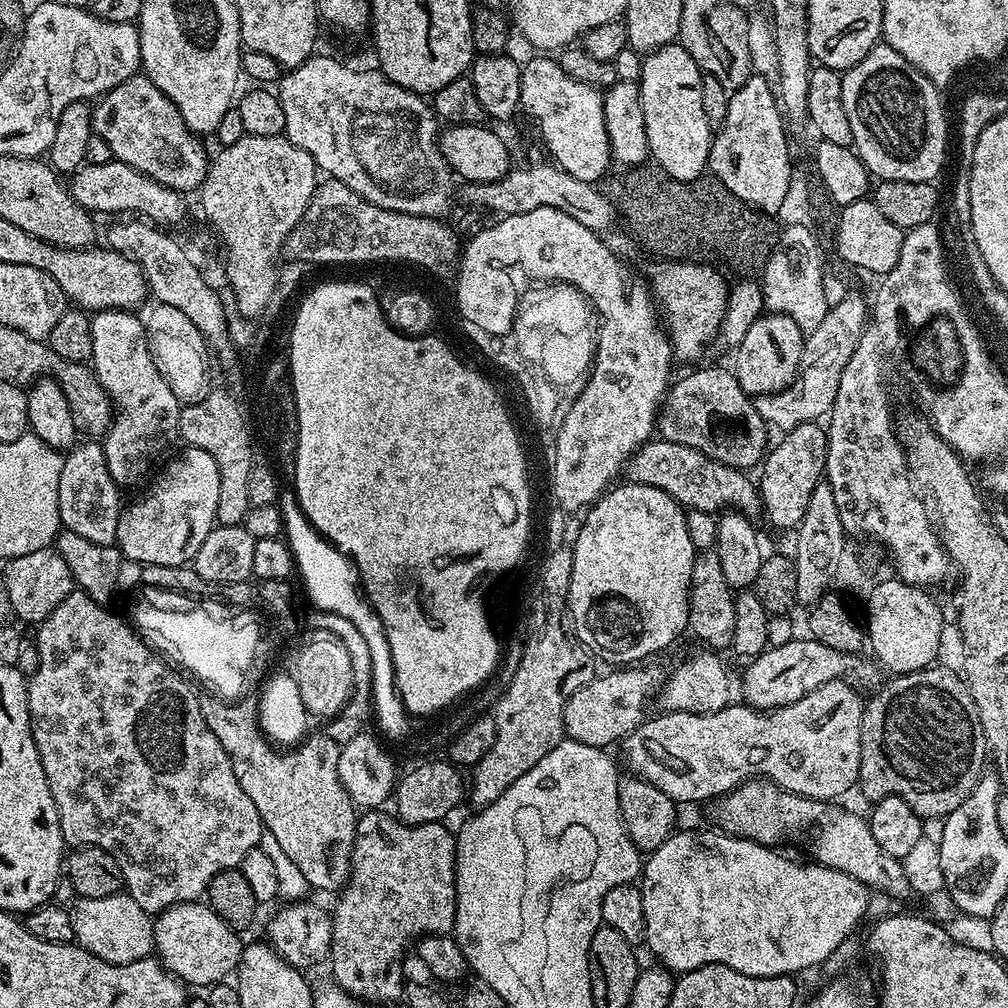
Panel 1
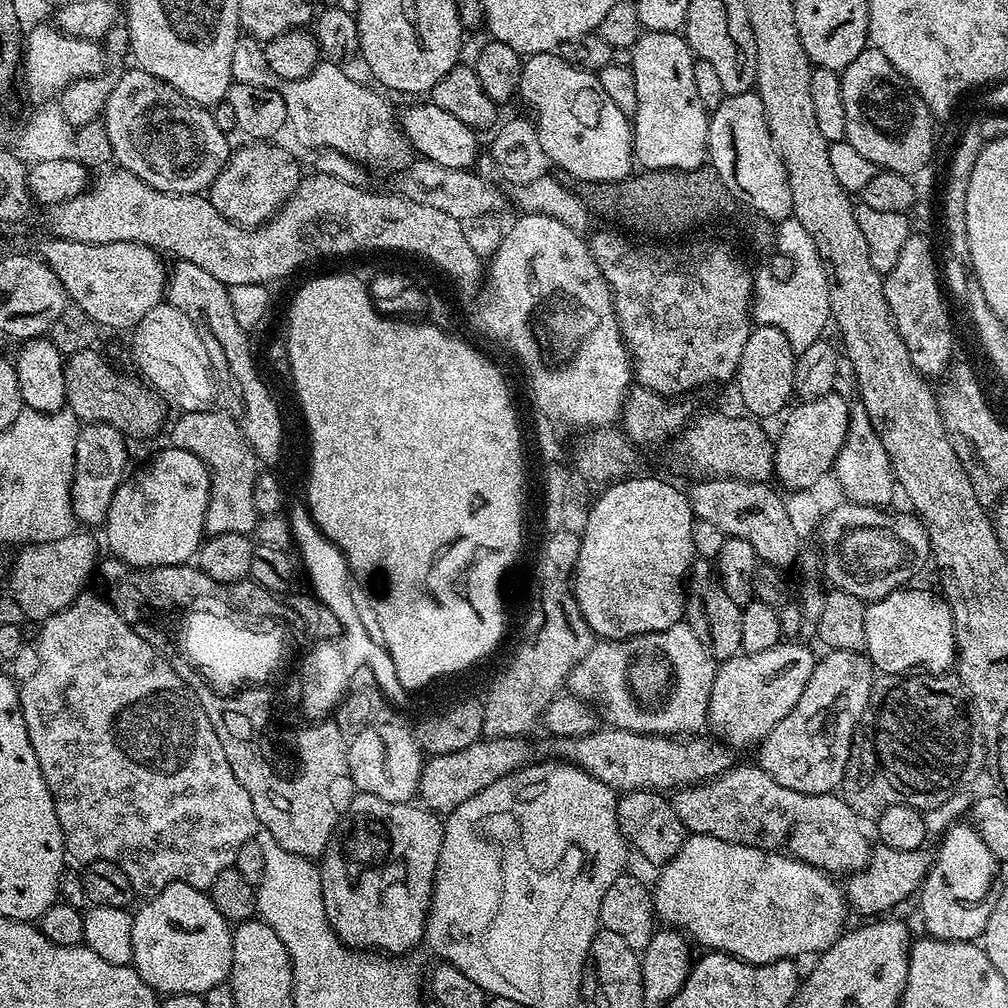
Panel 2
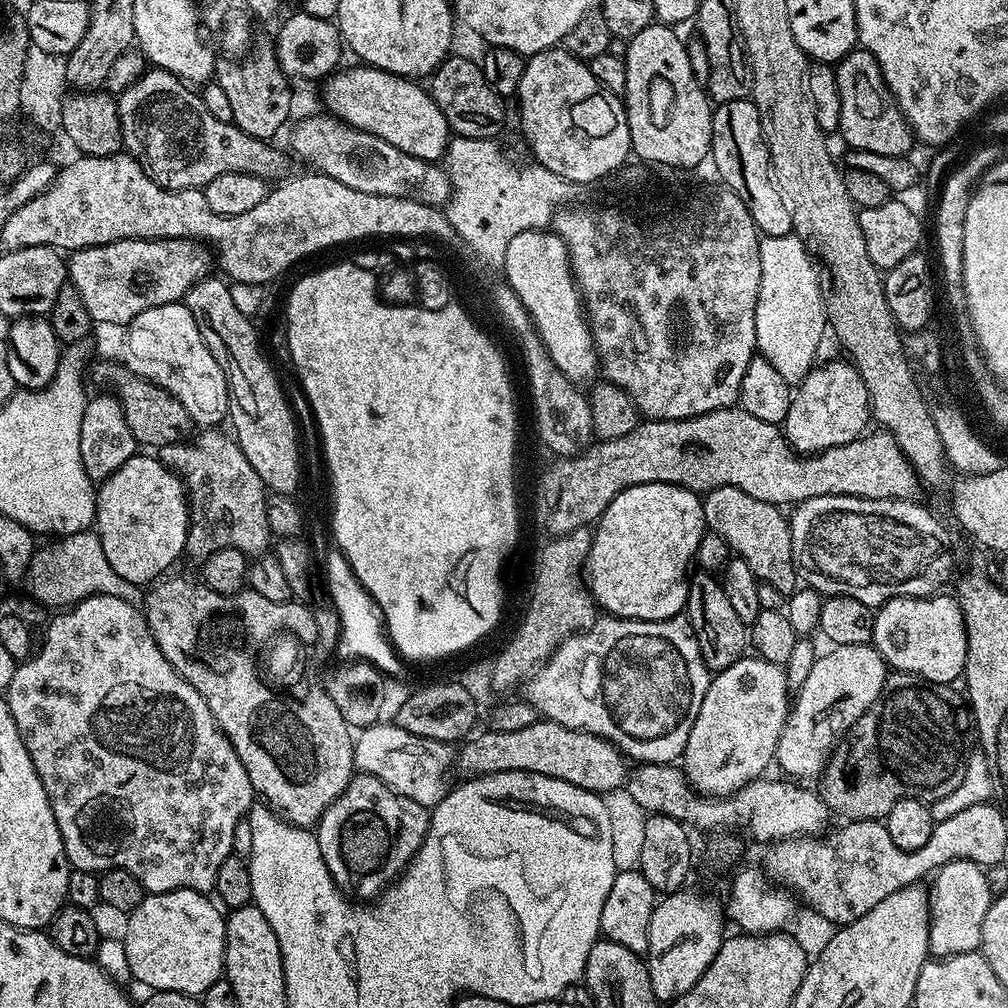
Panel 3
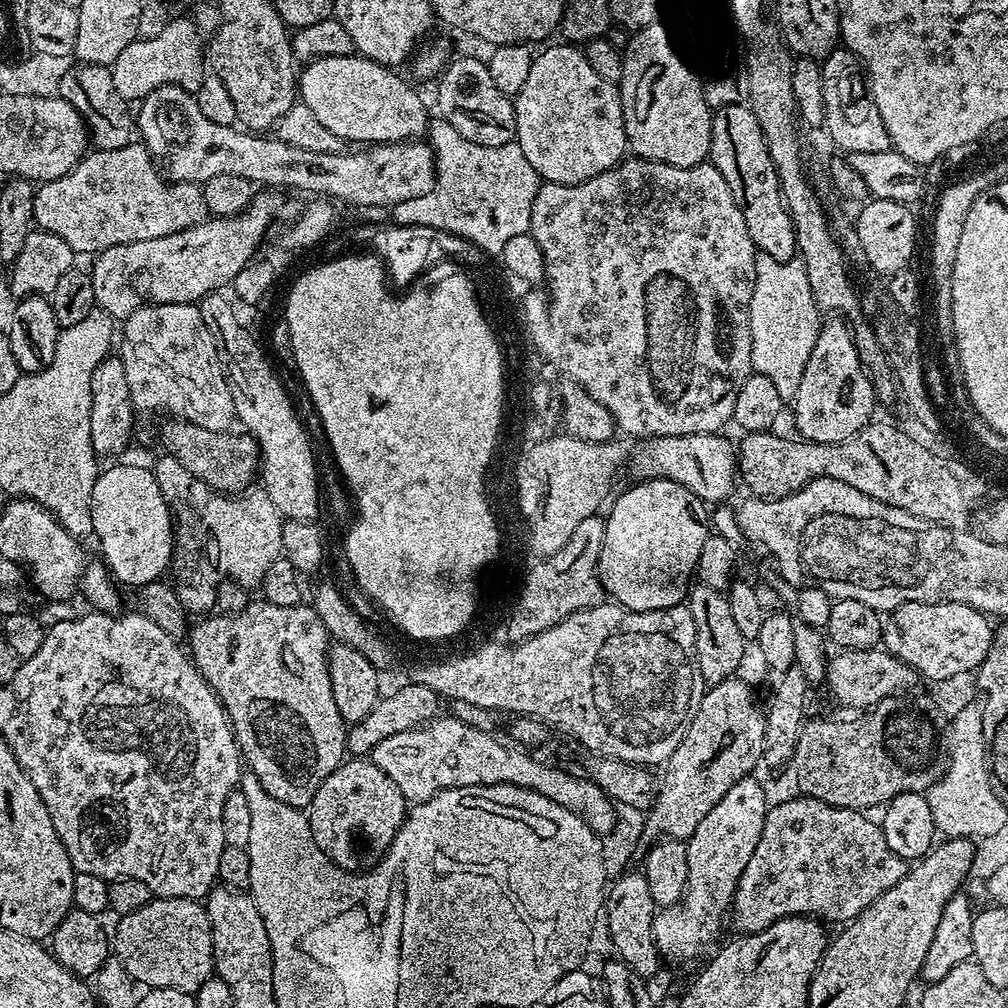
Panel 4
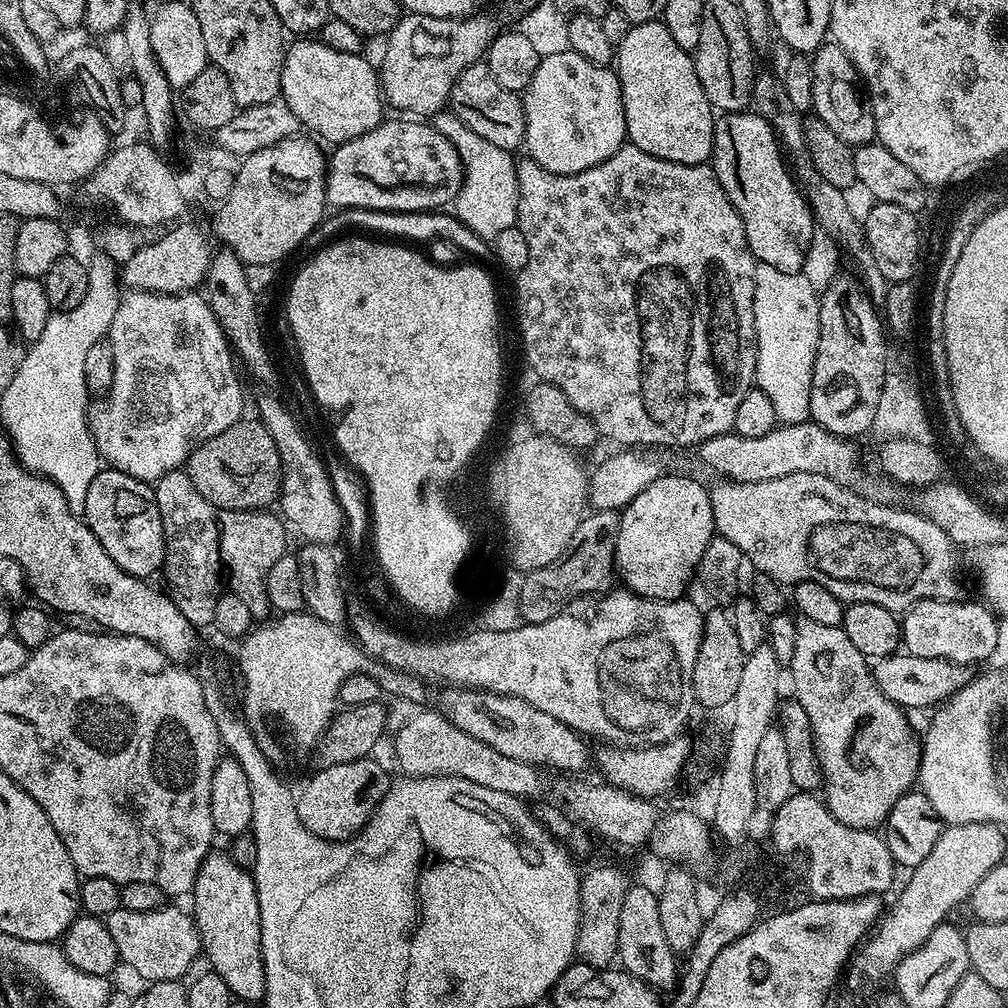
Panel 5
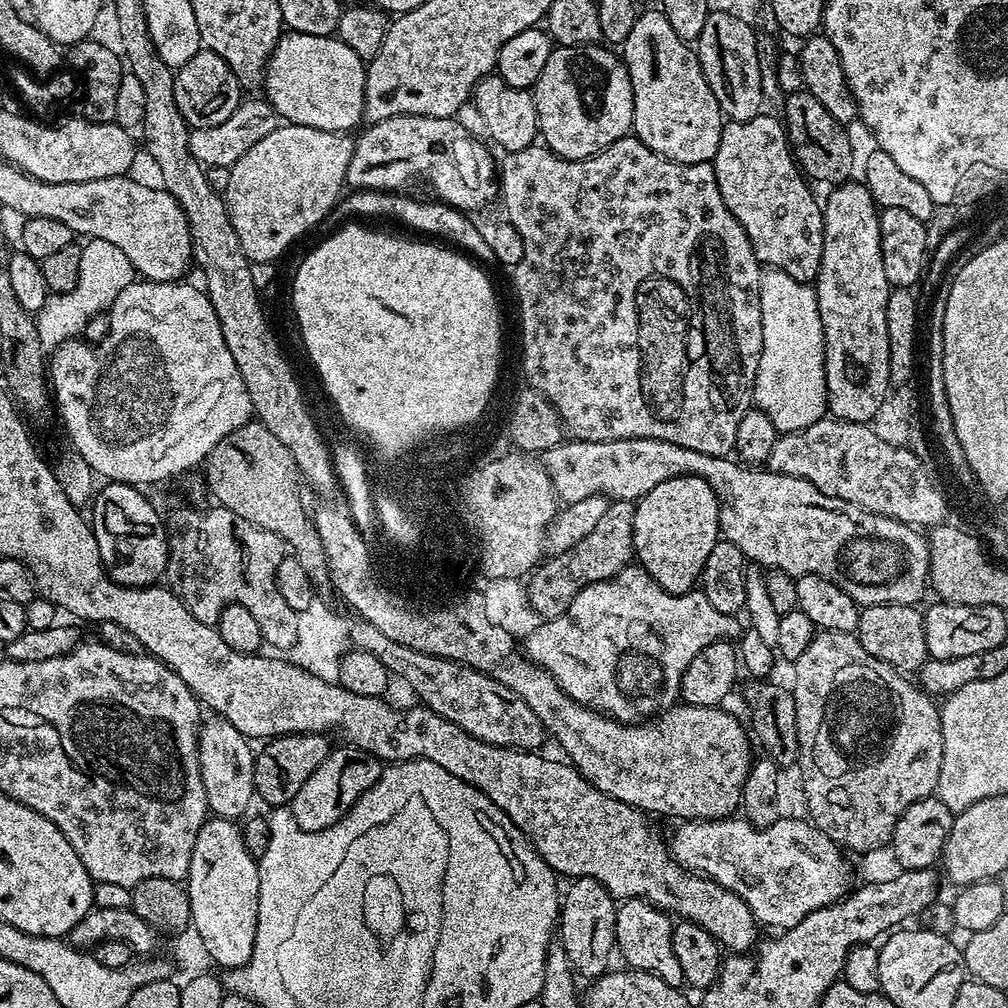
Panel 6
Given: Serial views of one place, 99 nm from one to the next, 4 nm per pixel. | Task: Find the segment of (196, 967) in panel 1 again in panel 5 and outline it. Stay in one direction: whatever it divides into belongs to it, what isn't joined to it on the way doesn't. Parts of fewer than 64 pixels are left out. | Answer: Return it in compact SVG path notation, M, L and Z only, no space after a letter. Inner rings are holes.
M171 906L154 911L119 908L106 916L104 921L114 944L121 952L121 961L128 964L144 982L183 979L202 950L195 919L185 909L182 911Z

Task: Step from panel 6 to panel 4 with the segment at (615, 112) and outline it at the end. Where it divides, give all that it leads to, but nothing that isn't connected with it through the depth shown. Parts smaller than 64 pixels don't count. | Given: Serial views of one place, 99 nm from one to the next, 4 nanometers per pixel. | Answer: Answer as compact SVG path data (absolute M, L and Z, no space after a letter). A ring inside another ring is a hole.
M559 42L545 52L537 51L532 58L530 75L522 90L514 97L516 106L516 139L527 161L549 184L577 184L602 174L625 159L628 139L624 133L624 115L620 90L586 62L583 51L568 42Z

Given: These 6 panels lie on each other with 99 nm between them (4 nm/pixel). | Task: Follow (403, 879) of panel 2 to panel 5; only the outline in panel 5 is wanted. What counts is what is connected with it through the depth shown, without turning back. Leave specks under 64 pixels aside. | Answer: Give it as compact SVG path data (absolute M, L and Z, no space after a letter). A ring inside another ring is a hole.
M376 758L342 762L313 773L295 797L294 811L302 826L323 840L350 840L357 836L387 794L390 783L387 770Z

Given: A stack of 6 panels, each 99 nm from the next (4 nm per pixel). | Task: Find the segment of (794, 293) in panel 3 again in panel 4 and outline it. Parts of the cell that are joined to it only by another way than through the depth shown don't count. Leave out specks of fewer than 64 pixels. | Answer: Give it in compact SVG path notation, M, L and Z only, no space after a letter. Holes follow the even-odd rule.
M757 251L756 281L748 317L753 369L770 378L778 394L782 394L786 402L791 401L802 382L802 370L806 370L806 362L810 362L810 354L822 327L822 313L816 306L808 275L799 259L775 260L765 252Z

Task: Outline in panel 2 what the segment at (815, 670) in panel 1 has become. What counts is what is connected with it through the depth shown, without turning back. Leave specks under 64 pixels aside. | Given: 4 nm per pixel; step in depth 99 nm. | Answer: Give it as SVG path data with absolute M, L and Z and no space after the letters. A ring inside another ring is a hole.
M781 642L770 650L758 650L757 652L744 652L738 656L732 656L723 661L716 669L714 686L710 690L710 706L708 707L707 727L713 728L715 735L729 749L748 748L759 745L766 739L770 730L798 706L798 698L802 698L802 690L806 690L806 682L810 682L810 674L816 669L817 653L812 653L804 642Z

